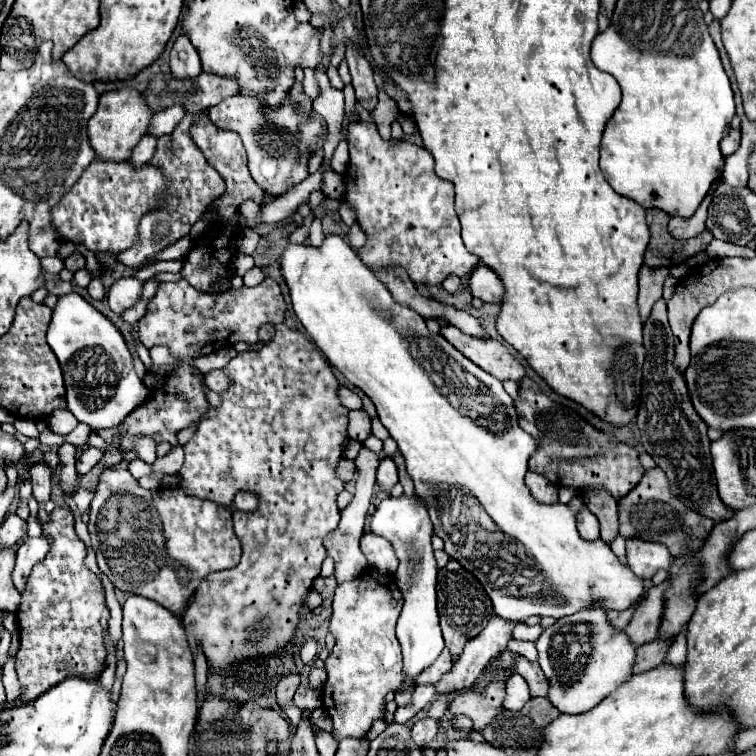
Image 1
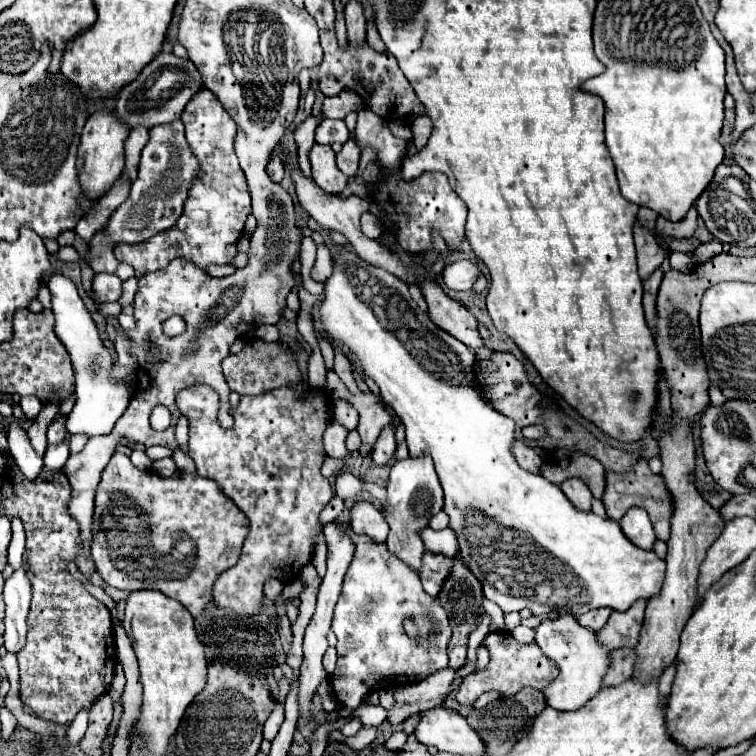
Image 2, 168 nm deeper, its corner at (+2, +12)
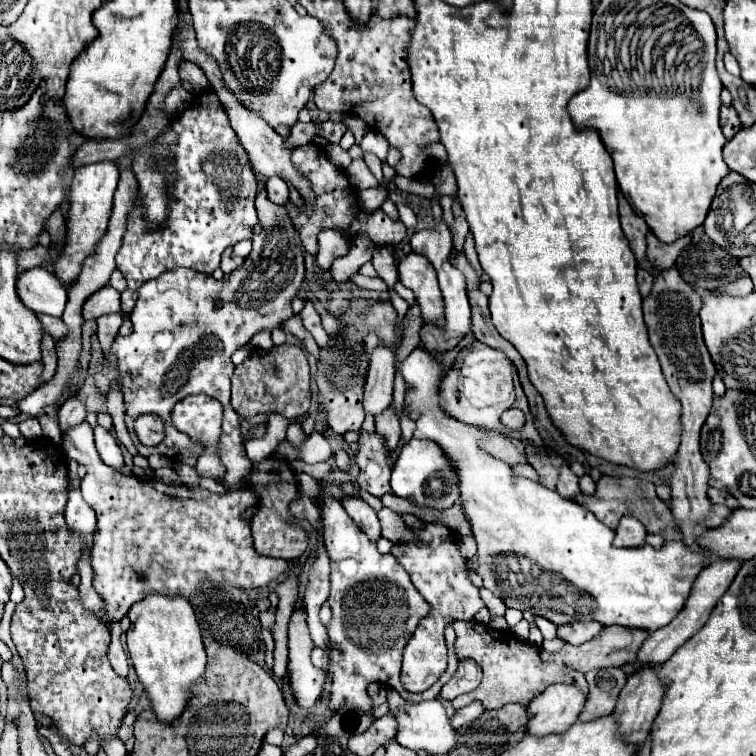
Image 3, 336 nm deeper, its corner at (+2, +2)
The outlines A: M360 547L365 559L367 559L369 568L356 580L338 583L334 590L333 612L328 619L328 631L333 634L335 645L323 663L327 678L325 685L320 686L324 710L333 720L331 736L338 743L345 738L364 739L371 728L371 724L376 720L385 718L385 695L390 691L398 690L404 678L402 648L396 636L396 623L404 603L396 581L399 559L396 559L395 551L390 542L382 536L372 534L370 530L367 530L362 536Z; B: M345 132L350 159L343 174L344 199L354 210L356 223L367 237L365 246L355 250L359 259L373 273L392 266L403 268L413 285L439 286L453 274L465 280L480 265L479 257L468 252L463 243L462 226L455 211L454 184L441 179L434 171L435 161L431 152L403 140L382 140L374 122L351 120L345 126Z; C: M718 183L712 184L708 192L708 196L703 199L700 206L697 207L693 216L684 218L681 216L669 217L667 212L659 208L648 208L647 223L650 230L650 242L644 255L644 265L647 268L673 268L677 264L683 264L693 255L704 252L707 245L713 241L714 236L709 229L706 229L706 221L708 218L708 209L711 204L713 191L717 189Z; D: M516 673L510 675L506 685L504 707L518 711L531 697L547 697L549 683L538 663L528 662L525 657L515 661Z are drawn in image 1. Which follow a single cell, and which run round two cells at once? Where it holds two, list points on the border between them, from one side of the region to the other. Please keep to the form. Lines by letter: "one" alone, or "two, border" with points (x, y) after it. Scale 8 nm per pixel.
A: two, border (369, 568), (373, 567), (381, 573), (395, 575)
B: one
C: two, border (670, 217), (667, 229), (675, 237), (692, 237), (706, 229)
D: two, border (516, 673), (526, 681), (531, 696)

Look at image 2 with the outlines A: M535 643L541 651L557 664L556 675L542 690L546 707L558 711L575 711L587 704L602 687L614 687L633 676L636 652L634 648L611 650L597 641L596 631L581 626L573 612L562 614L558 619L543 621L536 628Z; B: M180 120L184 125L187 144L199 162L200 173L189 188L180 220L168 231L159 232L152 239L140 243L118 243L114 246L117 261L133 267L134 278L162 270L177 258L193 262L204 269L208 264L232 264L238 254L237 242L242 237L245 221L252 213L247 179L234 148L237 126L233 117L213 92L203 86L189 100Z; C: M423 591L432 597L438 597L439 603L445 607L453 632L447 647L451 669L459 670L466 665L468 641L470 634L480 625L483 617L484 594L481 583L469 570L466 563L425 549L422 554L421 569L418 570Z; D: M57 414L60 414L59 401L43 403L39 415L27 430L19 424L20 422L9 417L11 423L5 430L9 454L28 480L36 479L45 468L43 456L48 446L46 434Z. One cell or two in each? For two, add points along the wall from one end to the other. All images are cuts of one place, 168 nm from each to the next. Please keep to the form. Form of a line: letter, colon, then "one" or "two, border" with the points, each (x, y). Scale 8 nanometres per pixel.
A: two, border (610, 651), (608, 653), (609, 665), (602, 676), (602, 686)
B: one
C: two, border (454, 558), (451, 571), (437, 594), (438, 596)
D: two, border (27, 430), (30, 444), (42, 457)

